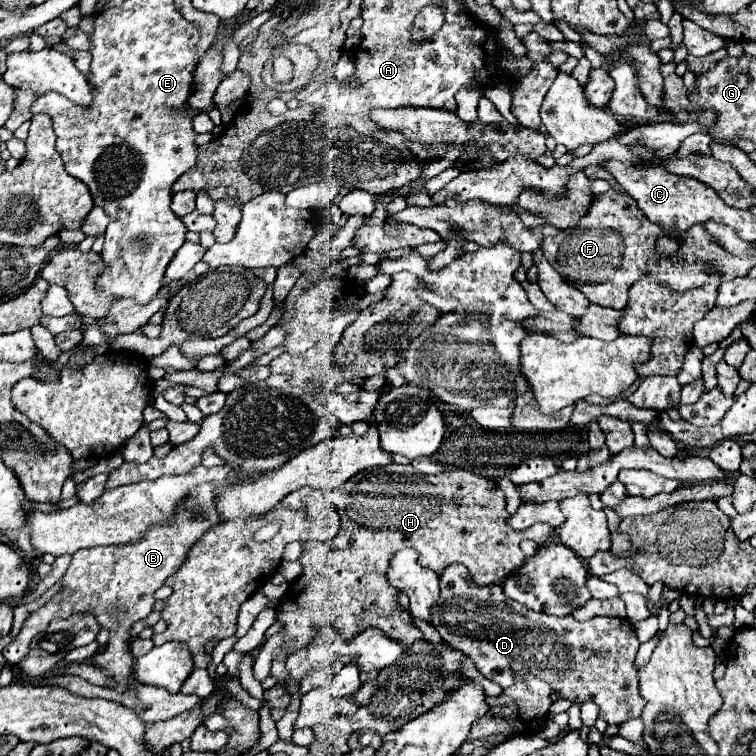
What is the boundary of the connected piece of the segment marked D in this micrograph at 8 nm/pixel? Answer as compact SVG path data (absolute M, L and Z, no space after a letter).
M462 565L452 567L452 609L434 609L434 627L440 631L442 639L468 655L478 671L498 683L500 687L510 687L522 675L534 673L540 679L546 679L552 689L556 689L556 697L570 699L574 703L594 701L600 707L600 719L604 719L610 725L620 725L628 719L640 717L644 699L638 693L638 675L634 667L634 657L638 651L638 639L628 619L616 619L616 617L594 617L590 621L576 621L572 615L564 617L552 617L546 613L536 613L532 609L526 609L520 603L514 603L508 599L502 591L502 587L478 587L472 583L470 573Z

